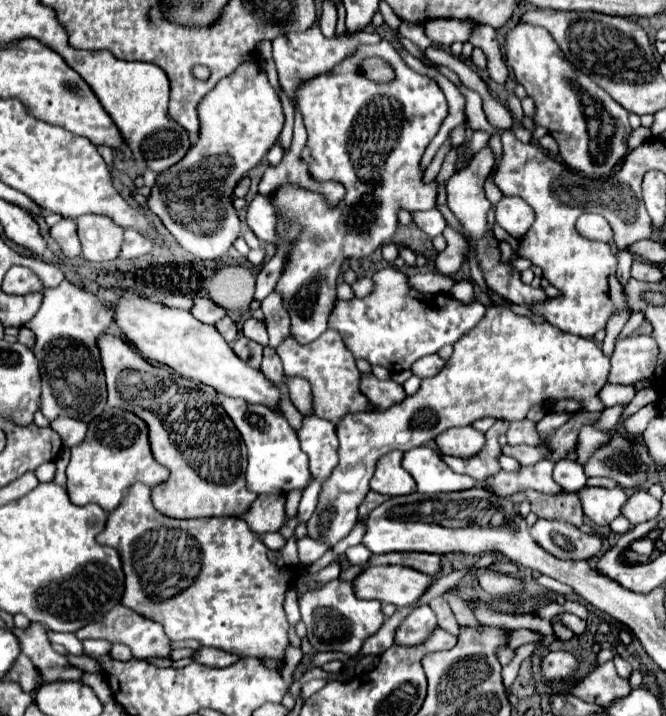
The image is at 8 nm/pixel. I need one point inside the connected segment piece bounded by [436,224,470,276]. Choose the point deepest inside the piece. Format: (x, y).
(449, 261)

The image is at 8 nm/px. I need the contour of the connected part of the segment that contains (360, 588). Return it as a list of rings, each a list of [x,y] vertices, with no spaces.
[[[368,566],[352,580],[352,588],[360,600],[378,600],[400,608],[416,602],[430,580],[428,574],[406,566]]]

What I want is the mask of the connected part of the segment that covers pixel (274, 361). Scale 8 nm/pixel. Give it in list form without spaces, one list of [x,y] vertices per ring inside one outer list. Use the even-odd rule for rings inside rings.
[[[264,348],[264,360],[260,366],[262,374],[272,382],[272,384],[280,384],[284,380],[284,372],[282,372],[282,362],[278,358],[278,354],[272,348]]]

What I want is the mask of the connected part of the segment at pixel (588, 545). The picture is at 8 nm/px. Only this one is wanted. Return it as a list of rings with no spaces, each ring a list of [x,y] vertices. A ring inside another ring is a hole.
[[[538,520],[530,528],[532,538],[548,554],[560,560],[590,560],[602,550],[602,538],[582,534],[576,526],[566,526],[560,522]]]

